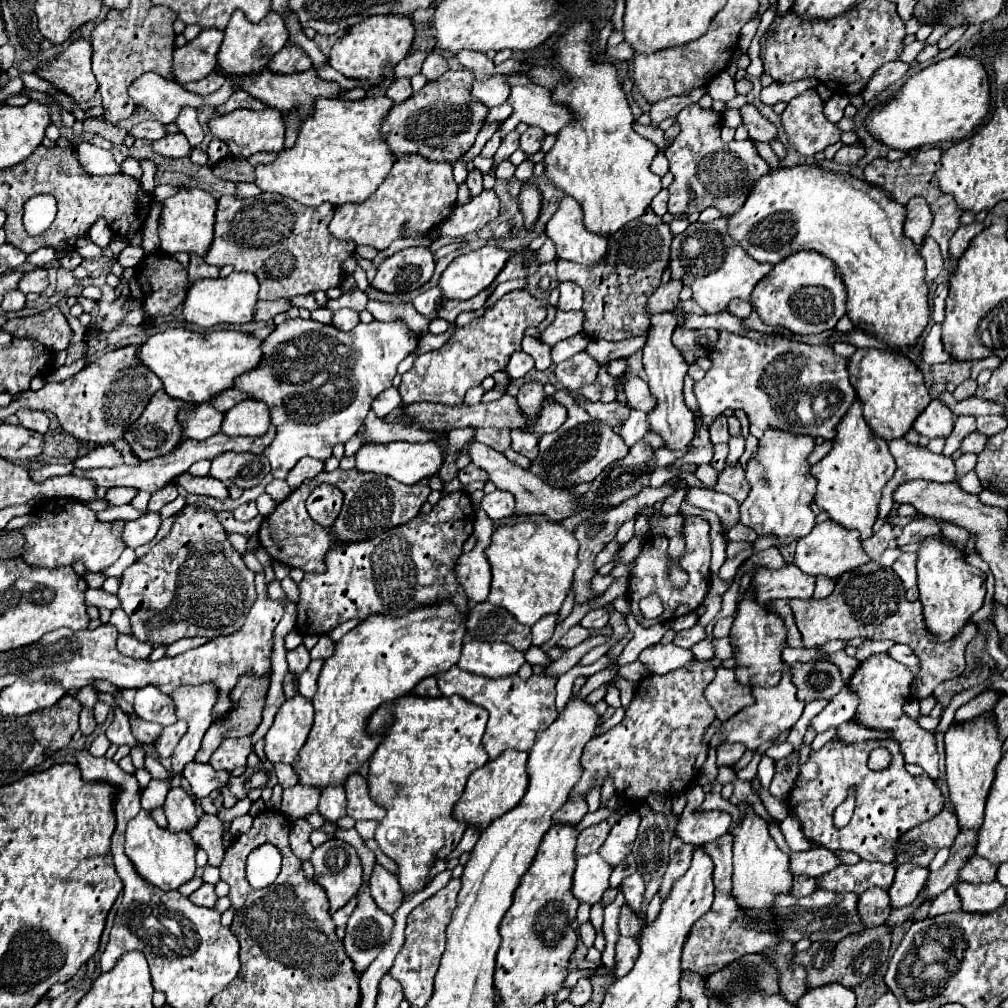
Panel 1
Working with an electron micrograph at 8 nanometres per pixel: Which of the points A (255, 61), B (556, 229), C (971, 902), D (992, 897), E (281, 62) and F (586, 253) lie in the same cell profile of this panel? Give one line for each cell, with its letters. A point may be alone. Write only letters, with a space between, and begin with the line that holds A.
A
B F
C D
E

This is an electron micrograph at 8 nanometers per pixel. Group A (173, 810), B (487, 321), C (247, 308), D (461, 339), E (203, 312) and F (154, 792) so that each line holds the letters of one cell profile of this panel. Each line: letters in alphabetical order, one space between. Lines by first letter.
A
B D
C E
F

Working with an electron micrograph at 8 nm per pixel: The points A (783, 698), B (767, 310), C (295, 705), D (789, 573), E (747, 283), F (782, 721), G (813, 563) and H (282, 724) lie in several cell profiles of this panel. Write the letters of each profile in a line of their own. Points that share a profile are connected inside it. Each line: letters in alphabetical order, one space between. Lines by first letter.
A F
B
C H
D
E
G

